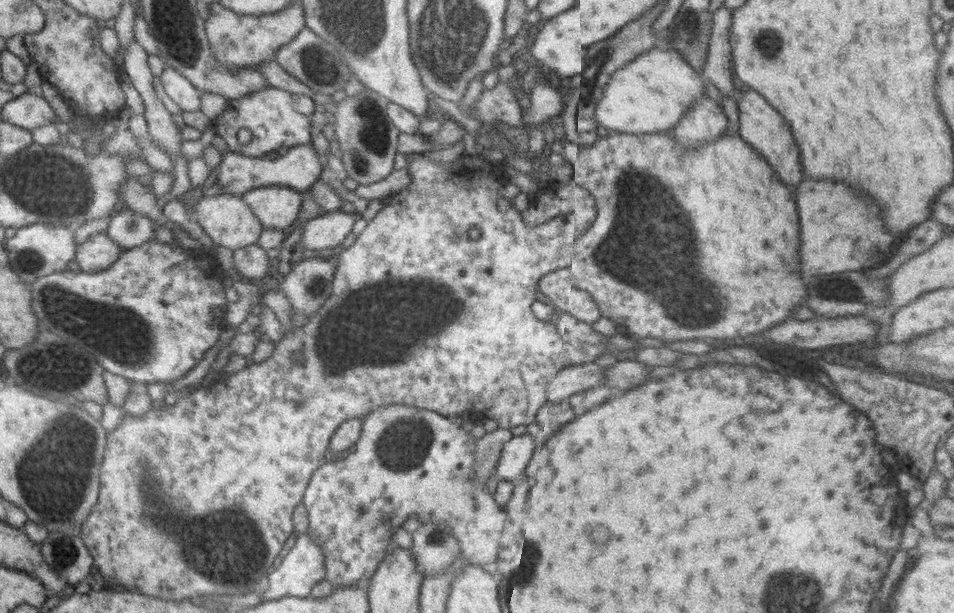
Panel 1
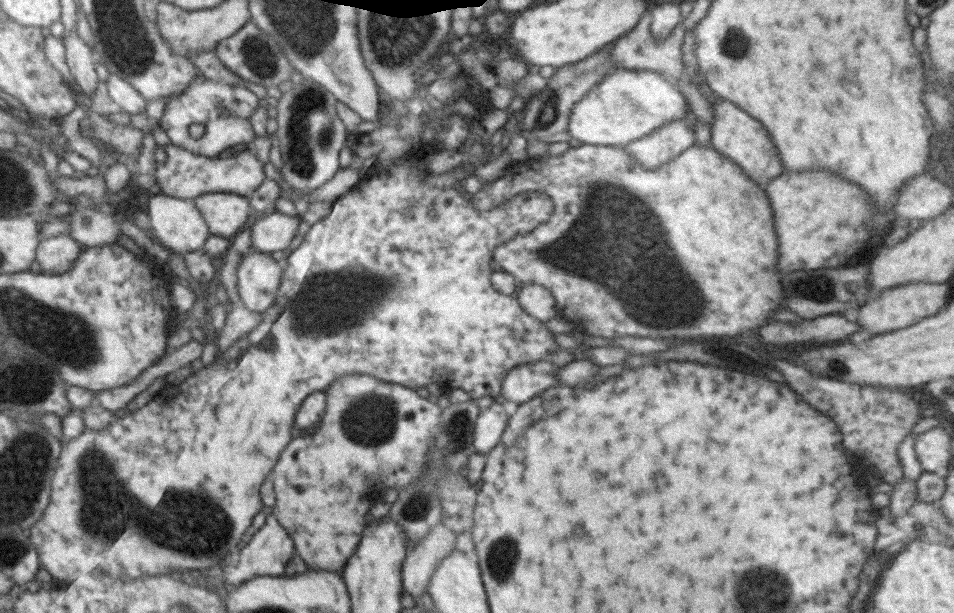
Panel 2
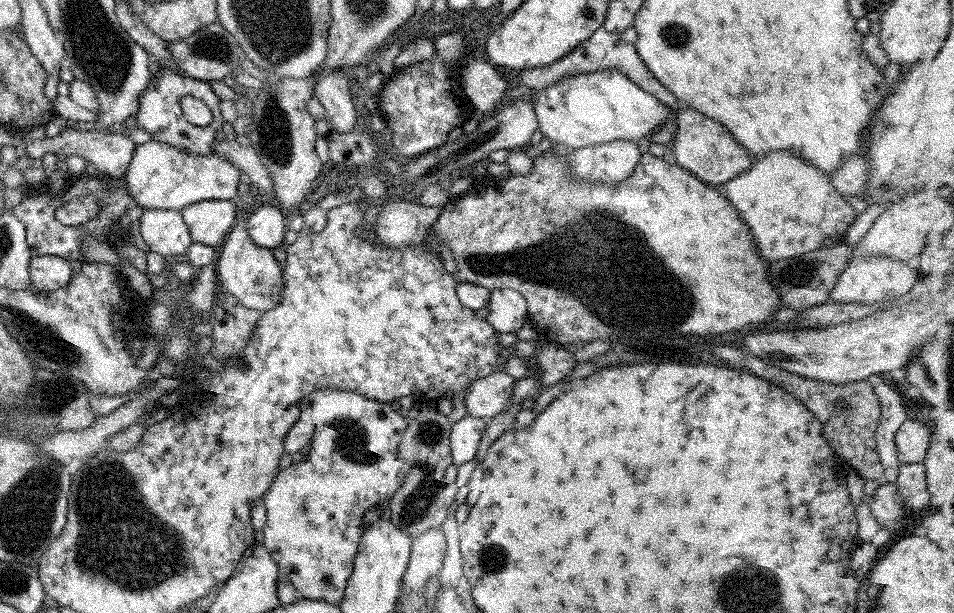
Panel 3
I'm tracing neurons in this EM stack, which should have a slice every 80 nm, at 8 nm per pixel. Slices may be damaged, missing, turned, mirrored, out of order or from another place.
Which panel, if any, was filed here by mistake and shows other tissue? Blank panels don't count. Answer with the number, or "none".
none

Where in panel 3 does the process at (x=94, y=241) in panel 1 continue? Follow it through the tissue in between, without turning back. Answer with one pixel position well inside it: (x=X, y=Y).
(x=48, y=274)

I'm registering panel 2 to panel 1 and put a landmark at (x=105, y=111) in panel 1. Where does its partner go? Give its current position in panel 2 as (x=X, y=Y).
(x=52, y=116)

